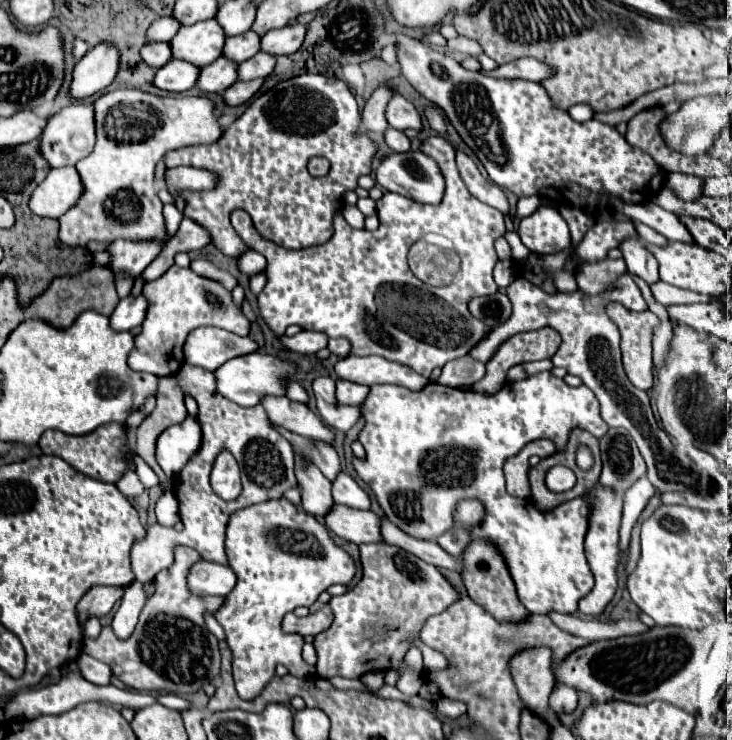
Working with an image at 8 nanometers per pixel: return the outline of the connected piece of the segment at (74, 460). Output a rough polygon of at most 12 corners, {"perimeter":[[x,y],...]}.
{"perimeter":[[123,425],[69,437],[45,431],[39,447],[83,475],[117,483],[131,447]]}

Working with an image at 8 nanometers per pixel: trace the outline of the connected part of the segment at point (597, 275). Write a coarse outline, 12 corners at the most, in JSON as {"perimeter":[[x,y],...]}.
{"perimeter":[[603,259],[577,271],[587,295],[605,291],[627,271],[621,259]]}

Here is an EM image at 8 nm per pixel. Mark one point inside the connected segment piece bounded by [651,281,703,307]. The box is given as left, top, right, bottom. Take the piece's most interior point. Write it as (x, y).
(666, 295)

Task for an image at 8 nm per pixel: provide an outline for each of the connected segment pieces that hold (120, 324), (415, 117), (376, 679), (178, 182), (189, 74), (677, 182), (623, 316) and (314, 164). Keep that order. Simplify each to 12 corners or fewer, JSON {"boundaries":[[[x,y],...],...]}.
{"boundaries":[[[143,295],[125,297],[109,317],[113,331],[131,331],[145,319]],[[393,93],[385,117],[393,129],[421,129],[421,115]],[[365,673],[361,683],[373,695],[385,687],[385,673]],[[197,167],[165,171],[167,191],[179,211],[185,209],[183,191],[217,187],[213,171]],[[181,59],[157,69],[153,85],[183,93],[195,87],[199,69]],[[669,173],[669,187],[683,201],[701,195],[703,179]],[[607,303],[621,331],[623,367],[635,387],[653,385],[651,311]],[[313,157],[307,169],[314,177],[322,177],[330,169],[323,157]]]}

